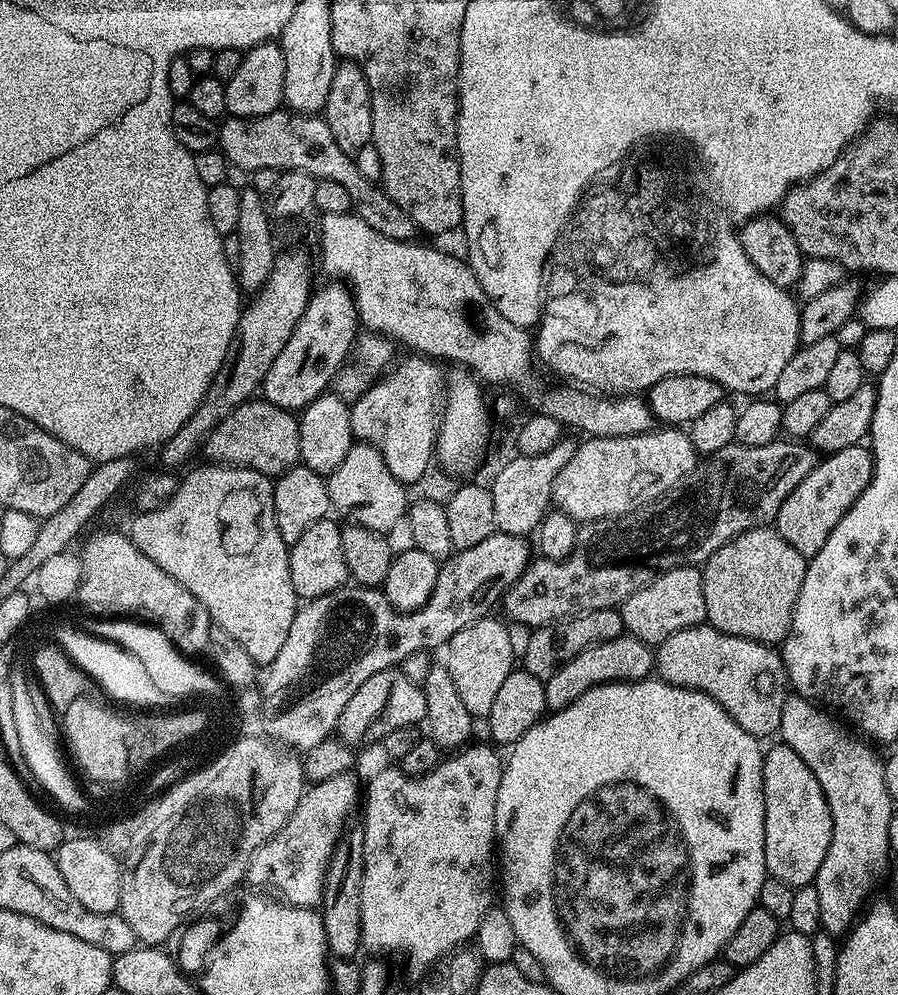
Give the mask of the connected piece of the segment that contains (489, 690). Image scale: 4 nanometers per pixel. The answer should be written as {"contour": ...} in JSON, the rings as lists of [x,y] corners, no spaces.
{"contour":[[[492,619],[476,620],[470,626],[462,626],[462,630],[451,636],[446,645],[446,667],[450,670],[450,678],[454,678],[458,695],[473,718],[488,717],[490,705],[498,695],[502,682],[506,682],[508,675],[514,670],[508,624],[503,619]]]}

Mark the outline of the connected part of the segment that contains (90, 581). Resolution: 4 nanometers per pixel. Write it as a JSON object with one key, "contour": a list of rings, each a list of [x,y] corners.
{"contour":[[[96,532],[88,541],[84,552],[79,553],[84,567],[84,580],[80,584],[78,600],[88,608],[105,608],[108,614],[123,614],[128,618],[143,618],[156,625],[173,641],[177,650],[189,658],[199,652],[207,653],[210,630],[213,626],[210,614],[182,582],[170,578],[162,566],[154,566],[138,546],[134,546],[131,535],[120,532]]]}

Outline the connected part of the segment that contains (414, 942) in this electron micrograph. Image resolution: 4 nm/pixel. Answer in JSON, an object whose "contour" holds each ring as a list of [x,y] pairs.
{"contour":[[[477,742],[469,743],[467,746],[453,751],[452,756],[449,758],[441,759],[440,765],[434,770],[430,770],[430,774],[422,774],[421,776],[408,776],[400,769],[399,766],[388,766],[392,768],[384,768],[372,781],[369,782],[368,788],[366,784],[366,795],[362,800],[362,812],[364,808],[364,821],[362,827],[364,830],[364,869],[362,870],[362,938],[360,939],[361,945],[365,949],[369,948],[372,954],[382,954],[378,952],[397,952],[400,956],[405,956],[408,959],[408,964],[412,968],[420,968],[419,970],[427,969],[436,961],[439,956],[444,956],[446,953],[451,952],[461,946],[467,945],[473,939],[478,930],[478,922],[482,922],[482,918],[488,909],[493,907],[494,900],[492,900],[492,876],[494,880],[494,845],[497,843],[496,839],[496,803],[498,802],[498,790],[500,789],[500,779],[504,773],[502,767],[502,756],[499,756],[497,749],[491,743],[476,744]]]}

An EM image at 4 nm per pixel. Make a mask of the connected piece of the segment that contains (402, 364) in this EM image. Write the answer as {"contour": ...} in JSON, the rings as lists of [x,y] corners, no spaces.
{"contour":[[[408,354],[408,357],[406,357],[405,360],[399,360],[400,359],[397,359],[394,366],[389,367],[387,371],[385,371],[383,375],[379,377],[379,379],[369,384],[367,388],[363,389],[363,391],[357,395],[360,397],[358,397],[356,401],[354,399],[351,401],[350,407],[352,409],[352,413],[350,414],[350,430],[352,431],[353,437],[355,437],[359,443],[374,446],[374,450],[378,450],[378,454],[382,454],[382,458],[386,462],[386,466],[389,468],[390,474],[394,474],[394,478],[398,478],[398,482],[402,482],[406,486],[413,486],[412,484],[418,483],[419,480],[427,474],[428,467],[431,466],[432,460],[434,464],[434,457],[436,456],[436,434],[440,430],[442,417],[444,415],[444,401],[446,399],[446,376],[444,380],[444,372],[442,369],[440,369],[443,367],[441,367],[441,365],[437,363],[435,359],[429,358],[427,356]]]}

